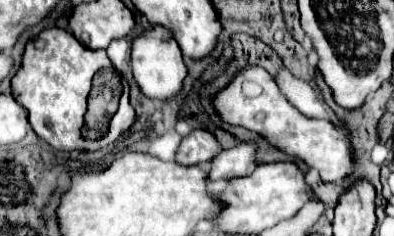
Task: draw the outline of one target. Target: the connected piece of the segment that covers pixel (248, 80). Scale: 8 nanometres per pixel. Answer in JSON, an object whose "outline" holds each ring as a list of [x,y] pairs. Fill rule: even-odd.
{"outline":[[[262,67],[244,69],[232,85],[222,89],[216,95],[216,113],[232,125],[242,125],[246,129],[258,131],[268,139],[270,145],[282,149],[286,155],[294,155],[304,159],[310,167],[320,171],[322,181],[342,181],[356,171],[350,151],[350,137],[336,129],[328,119],[310,119],[302,115],[296,107],[288,103],[288,99],[280,93],[276,81]]]}

